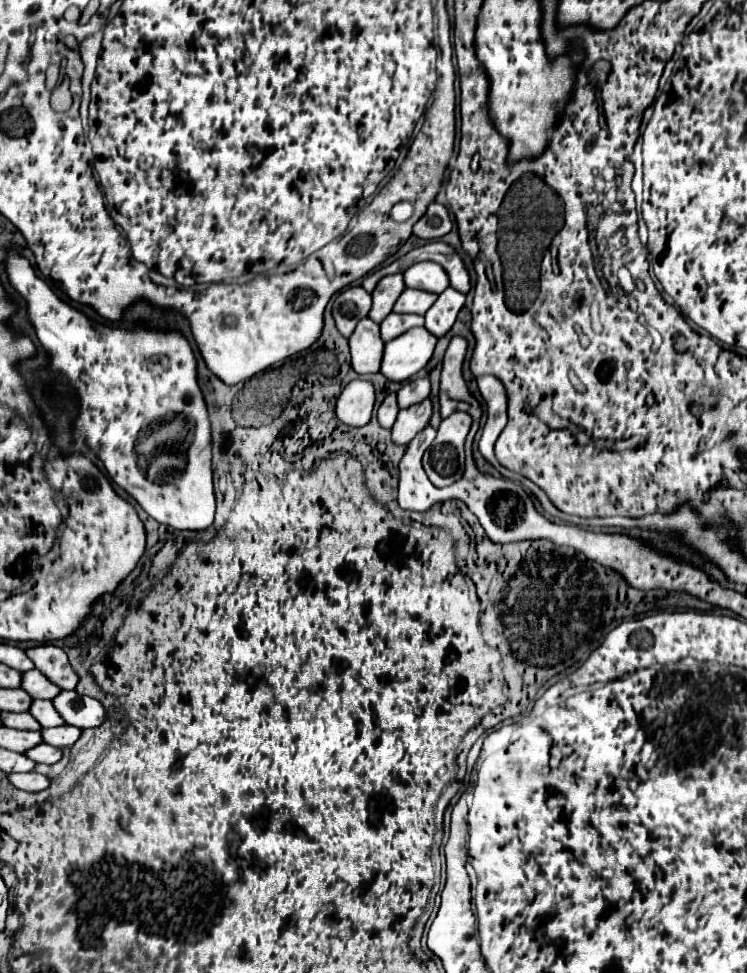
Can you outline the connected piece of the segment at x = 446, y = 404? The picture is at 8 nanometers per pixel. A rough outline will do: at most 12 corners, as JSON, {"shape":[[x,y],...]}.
{"shape":[[451,338],[443,356],[439,414],[473,414],[479,426],[481,406],[461,376],[467,340]]}

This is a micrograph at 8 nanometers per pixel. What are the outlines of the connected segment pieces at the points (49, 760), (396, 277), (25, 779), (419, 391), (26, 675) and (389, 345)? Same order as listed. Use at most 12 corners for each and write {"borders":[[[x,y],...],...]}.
{"borders":[[[49,744],[33,746],[25,752],[33,762],[55,764],[61,750]],[[403,274],[381,278],[369,318],[379,324],[405,288]],[[37,772],[7,774],[7,780],[19,790],[41,792],[49,778]],[[427,378],[407,382],[397,392],[399,408],[425,400],[431,392]],[[39,670],[23,672],[21,688],[31,698],[55,698],[61,688]],[[411,328],[385,342],[381,374],[409,380],[429,362],[437,336]]]}

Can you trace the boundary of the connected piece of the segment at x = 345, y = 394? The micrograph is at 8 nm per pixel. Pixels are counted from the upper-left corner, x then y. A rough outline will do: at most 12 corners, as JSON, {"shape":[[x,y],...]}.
{"shape":[[353,380],[341,390],[335,416],[363,426],[375,404],[373,384]]}

